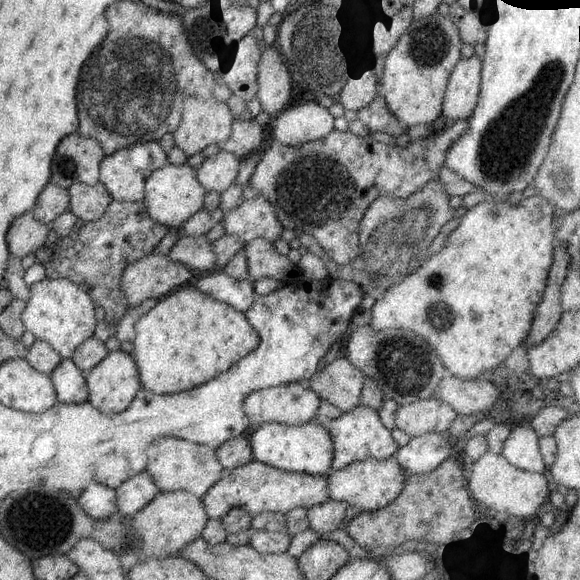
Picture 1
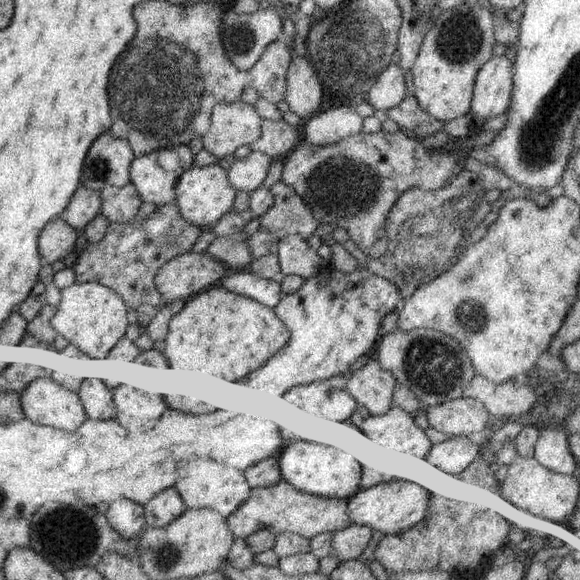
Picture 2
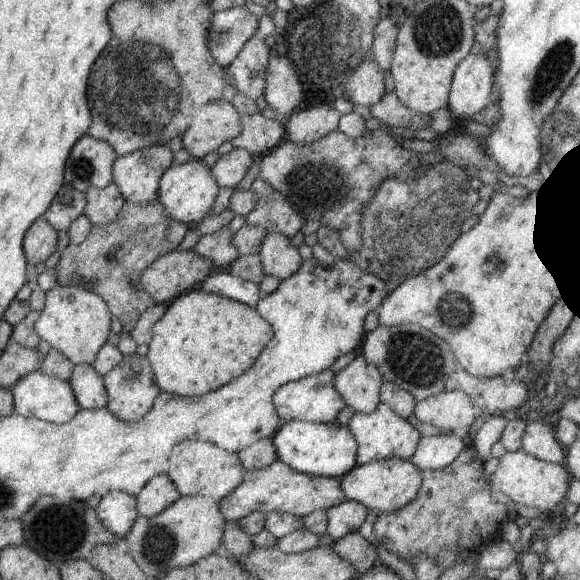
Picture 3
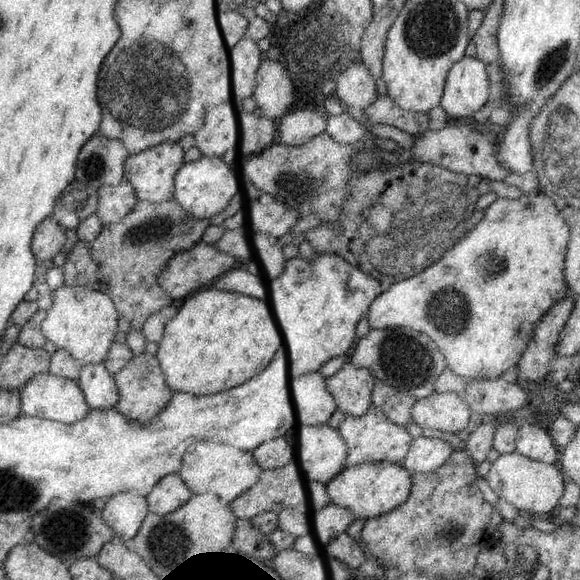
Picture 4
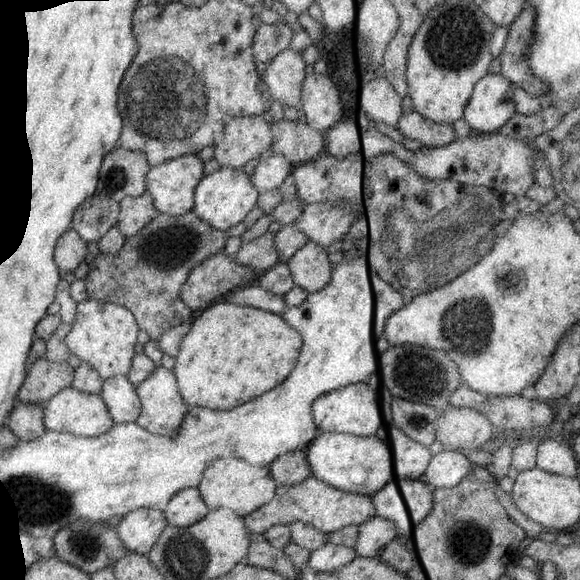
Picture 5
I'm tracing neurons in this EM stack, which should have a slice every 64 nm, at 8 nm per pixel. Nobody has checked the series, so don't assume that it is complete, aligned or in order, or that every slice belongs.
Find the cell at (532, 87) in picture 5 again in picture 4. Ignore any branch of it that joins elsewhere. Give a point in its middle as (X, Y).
(484, 38)

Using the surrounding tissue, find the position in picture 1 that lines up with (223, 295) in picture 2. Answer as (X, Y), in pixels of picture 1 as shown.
(192, 297)

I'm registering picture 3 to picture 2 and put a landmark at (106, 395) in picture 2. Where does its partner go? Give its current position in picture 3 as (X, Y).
(96, 383)

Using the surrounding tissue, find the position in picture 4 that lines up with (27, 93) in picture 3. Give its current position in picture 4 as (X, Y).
(34, 92)

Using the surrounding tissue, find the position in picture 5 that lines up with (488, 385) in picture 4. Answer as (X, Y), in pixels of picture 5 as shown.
(507, 399)

